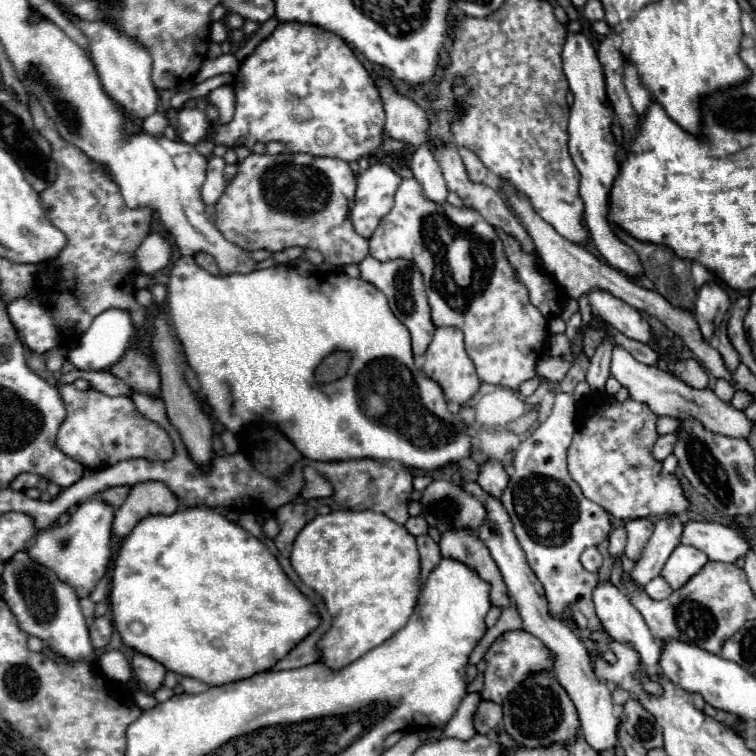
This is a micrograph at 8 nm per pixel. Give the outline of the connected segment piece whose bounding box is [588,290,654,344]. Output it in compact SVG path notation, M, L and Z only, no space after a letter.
M594 290L588 294L592 310L610 326L614 326L618 332L622 332L624 336L642 342L642 344L654 344L654 332L652 326L642 318L642 314L628 306L624 300L602 292L602 290Z

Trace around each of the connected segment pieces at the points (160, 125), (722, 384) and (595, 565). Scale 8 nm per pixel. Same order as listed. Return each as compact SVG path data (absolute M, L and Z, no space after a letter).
M160 112L150 114L150 116L142 122L142 128L144 128L148 134L154 134L154 136L162 134L166 126L168 126L168 120L166 120L166 116L164 116L164 114L160 114Z
M718 380L718 384L716 384L716 388L714 388L714 392L716 392L716 396L720 398L720 400L724 400L724 402L730 402L732 400L732 396L734 396L734 388L732 388L732 384L728 382L728 380Z
M586 548L582 552L582 556L580 556L580 562L588 572L596 572L600 568L600 564L602 564L602 556L600 556L600 552L596 548Z

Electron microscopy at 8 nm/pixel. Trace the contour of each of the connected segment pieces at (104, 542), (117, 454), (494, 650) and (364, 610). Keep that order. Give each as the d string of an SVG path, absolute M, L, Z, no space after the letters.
M86 500L70 516L70 522L64 526L50 526L36 534L34 542L26 548L26 554L50 568L64 584L70 584L80 598L86 598L96 582L106 574L110 562L110 534L112 534L114 508L102 500Z
M74 384L60 386L60 394L66 404L66 418L58 430L56 444L64 454L84 464L86 468L102 470L128 458L170 460L170 456L174 456L170 436L166 436L166 432L158 424L138 414L132 398L128 396L110 398L94 388L80 392L74 388Z
M510 630L510 632L500 634L498 640L484 654L484 662L486 662L486 672L484 672L484 688L482 688L480 696L484 700L492 700L496 704L502 704L506 700L506 696L530 674L540 672L540 670L552 672L550 652L542 646L542 642L538 638L534 638L532 634L528 634L524 630Z
M338 510L316 516L296 536L290 564L298 578L322 596L332 616L330 630L316 644L320 662L330 670L352 664L398 632L414 612L420 592L416 538L388 516L370 510Z

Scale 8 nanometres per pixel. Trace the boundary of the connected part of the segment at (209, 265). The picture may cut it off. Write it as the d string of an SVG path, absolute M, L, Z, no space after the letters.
M196 254L194 260L196 260L196 264L198 264L200 268L204 268L206 272L210 272L210 274L214 274L214 276L220 274L220 272L218 272L218 266L216 266L216 262L214 262L212 256L208 256L208 254Z

